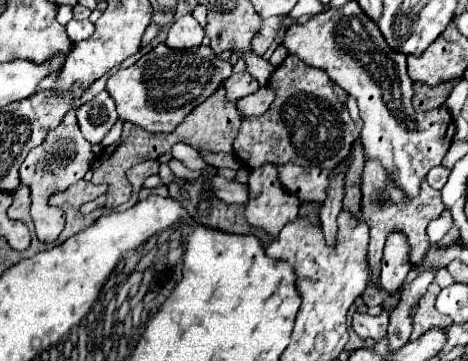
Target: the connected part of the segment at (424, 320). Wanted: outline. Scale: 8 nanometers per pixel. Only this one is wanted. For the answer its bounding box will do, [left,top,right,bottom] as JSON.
[411,283,451,339]

